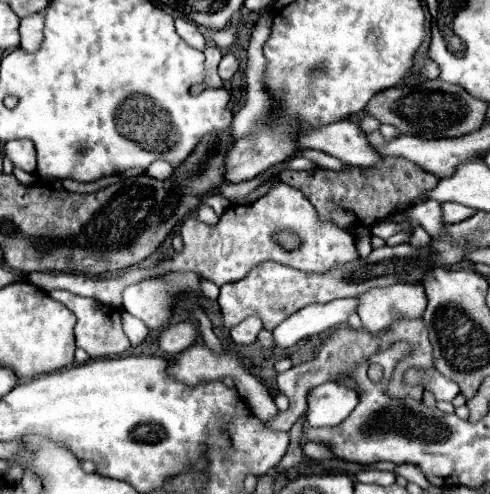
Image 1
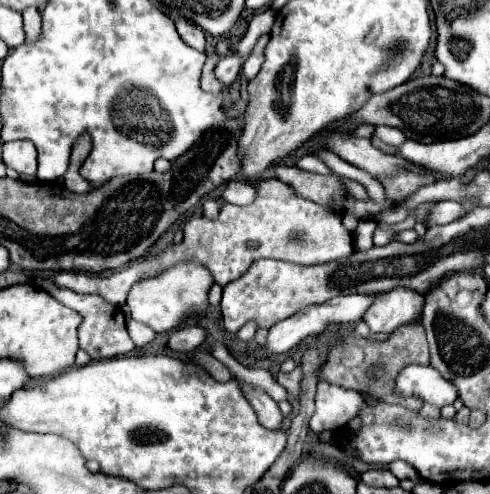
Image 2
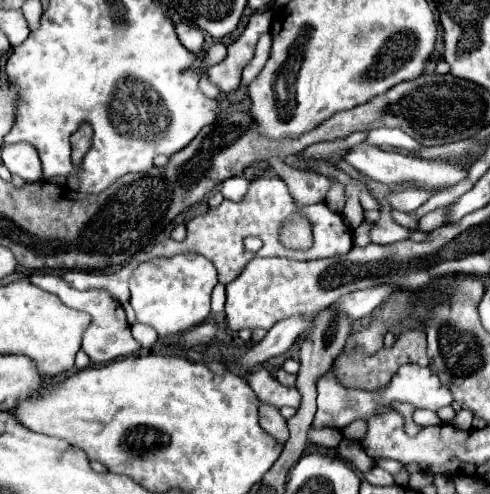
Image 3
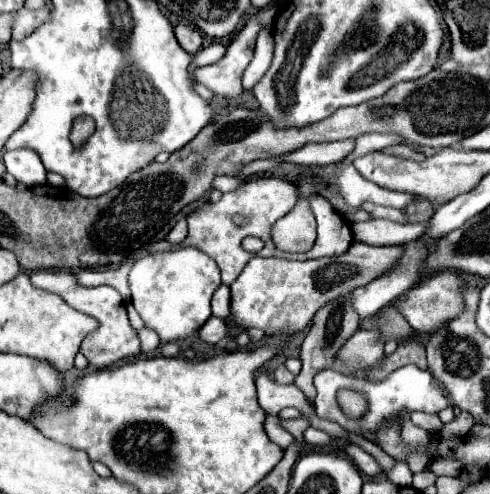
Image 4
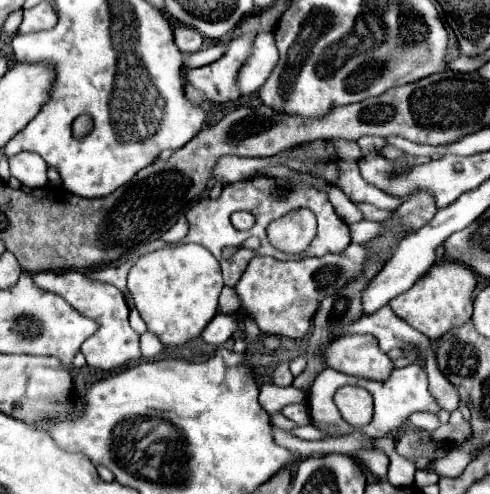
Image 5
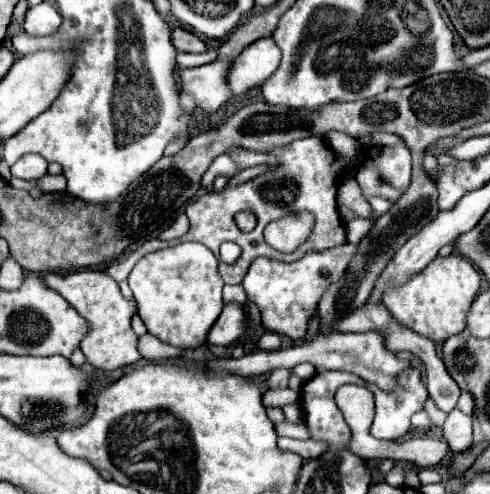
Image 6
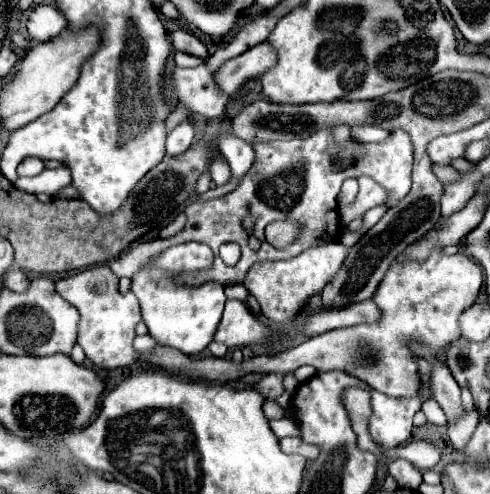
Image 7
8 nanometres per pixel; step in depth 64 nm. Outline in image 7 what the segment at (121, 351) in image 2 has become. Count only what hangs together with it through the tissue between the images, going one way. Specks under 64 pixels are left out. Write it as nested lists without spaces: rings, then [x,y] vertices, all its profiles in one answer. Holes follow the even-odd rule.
[[[92,266],[84,272],[78,272],[68,278],[56,280],[58,294],[68,300],[80,312],[78,324],[78,344],[84,348],[86,358],[92,360],[98,368],[120,368],[134,362],[134,328],[142,320],[140,306],[132,290],[120,294],[118,278],[108,266]]]

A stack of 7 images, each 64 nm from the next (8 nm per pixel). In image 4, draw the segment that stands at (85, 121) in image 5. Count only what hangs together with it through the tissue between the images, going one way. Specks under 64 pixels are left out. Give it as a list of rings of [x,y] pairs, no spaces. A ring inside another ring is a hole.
[[[87,116],[78,117],[74,123],[70,134],[70,140],[76,148],[82,146],[83,143],[75,143],[74,141],[86,141],[95,131],[94,120]]]

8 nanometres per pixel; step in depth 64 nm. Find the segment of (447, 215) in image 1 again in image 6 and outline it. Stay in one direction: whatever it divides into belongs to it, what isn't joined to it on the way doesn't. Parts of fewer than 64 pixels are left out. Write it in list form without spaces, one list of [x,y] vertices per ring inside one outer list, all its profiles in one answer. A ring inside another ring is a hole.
[[[354,218],[346,224],[346,236],[348,236],[348,242],[352,244],[358,244],[368,232],[370,228],[374,226],[372,220],[366,220],[366,218]]]

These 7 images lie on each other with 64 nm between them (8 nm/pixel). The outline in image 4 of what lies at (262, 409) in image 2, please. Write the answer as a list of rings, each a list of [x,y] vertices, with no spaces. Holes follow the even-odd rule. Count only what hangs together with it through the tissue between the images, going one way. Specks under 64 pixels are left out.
[[[266,416],[264,426],[266,426],[266,434],[268,434],[268,436],[278,444],[278,446],[288,448],[288,446],[294,444],[292,434],[286,432],[286,430],[280,426],[280,418],[278,418],[278,416]]]

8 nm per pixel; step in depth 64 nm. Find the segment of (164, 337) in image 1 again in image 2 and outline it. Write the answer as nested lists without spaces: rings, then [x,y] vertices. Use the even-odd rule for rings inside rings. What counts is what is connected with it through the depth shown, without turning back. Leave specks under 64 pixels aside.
[[[184,326],[170,334],[168,346],[174,352],[192,352],[206,340],[206,330],[202,326]]]

